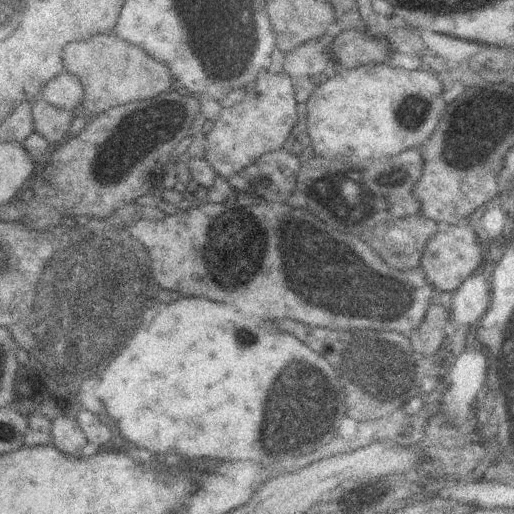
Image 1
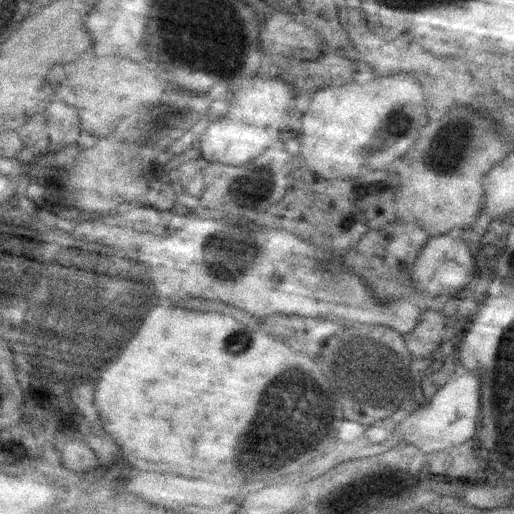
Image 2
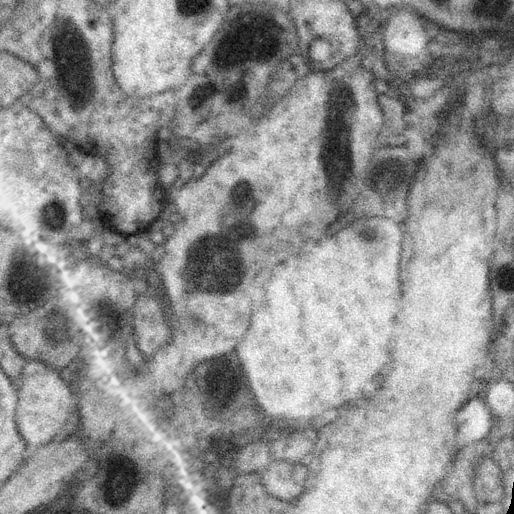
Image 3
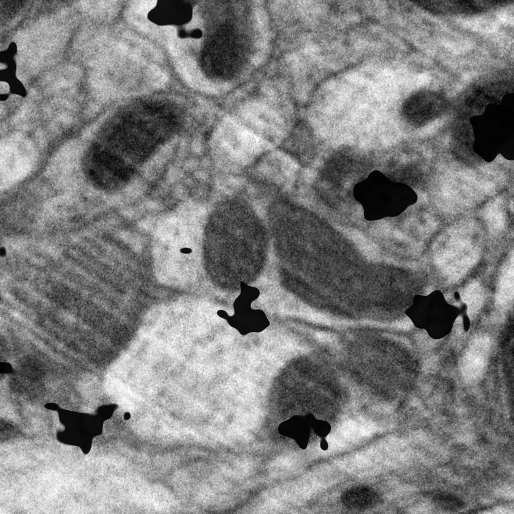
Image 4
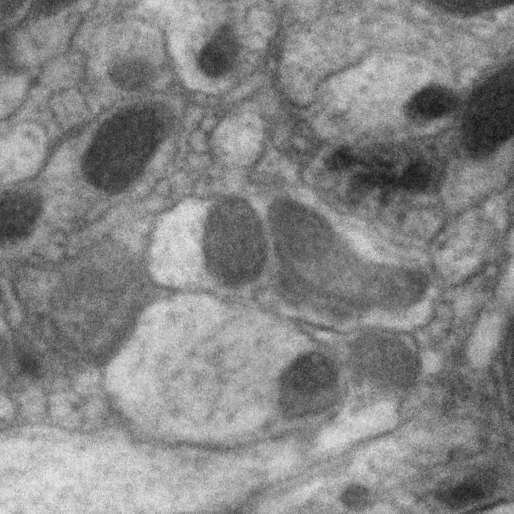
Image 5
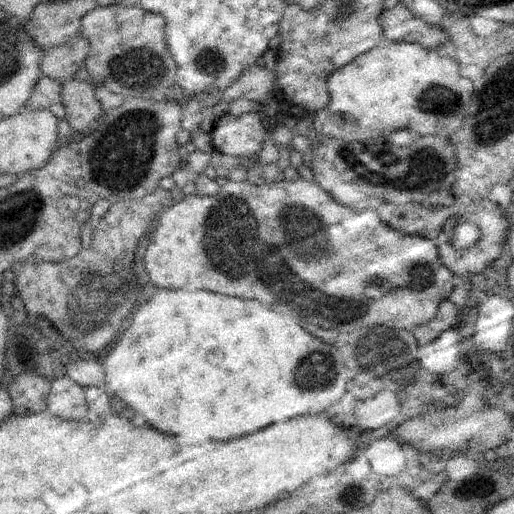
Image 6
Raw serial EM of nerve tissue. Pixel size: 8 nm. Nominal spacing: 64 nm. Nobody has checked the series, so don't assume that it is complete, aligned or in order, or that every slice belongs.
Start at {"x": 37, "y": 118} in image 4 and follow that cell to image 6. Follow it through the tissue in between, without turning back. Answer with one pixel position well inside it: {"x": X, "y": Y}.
{"x": 48, "y": 95}

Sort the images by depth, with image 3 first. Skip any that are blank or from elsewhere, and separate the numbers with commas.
3, 6, 5, 4, 1, 2

